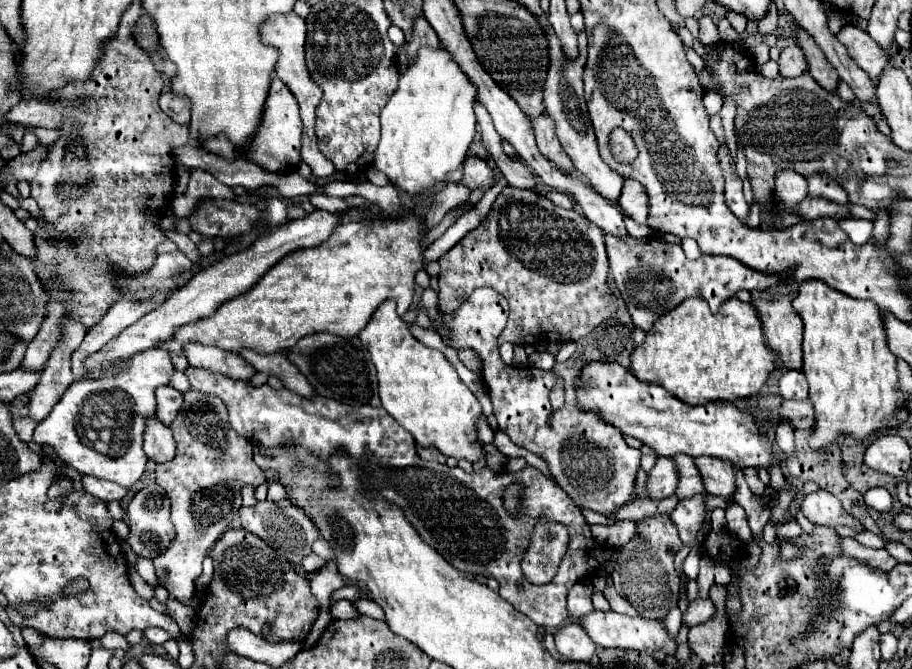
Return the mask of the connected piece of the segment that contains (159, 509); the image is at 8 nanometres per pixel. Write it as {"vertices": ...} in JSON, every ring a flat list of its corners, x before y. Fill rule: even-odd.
{"vertices":[[143,488,127,506,129,516,129,546,135,554,157,558,169,548,175,528,169,518,169,496,163,490]]}

